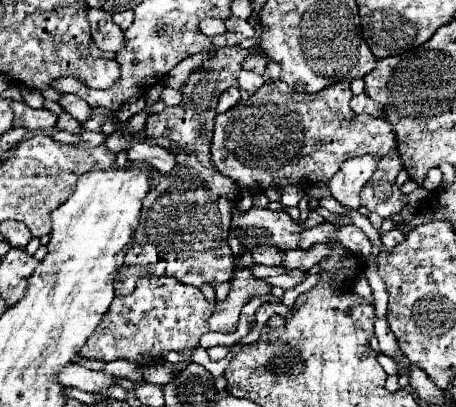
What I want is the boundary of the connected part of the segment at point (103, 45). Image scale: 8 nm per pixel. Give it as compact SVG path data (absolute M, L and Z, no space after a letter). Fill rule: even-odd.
M113 21L107 23L107 33L99 33L99 37L97 37L97 31L95 31L95 33L91 31L91 35L93 35L95 45L97 45L101 51L113 51L113 53L117 53L117 51L121 51L121 49L125 47L123 31L121 31Z

